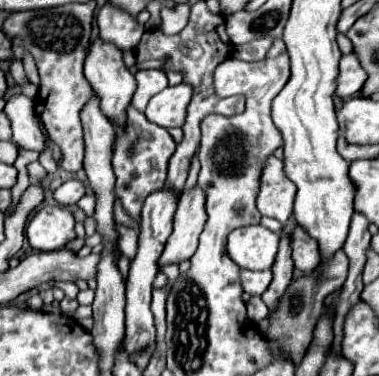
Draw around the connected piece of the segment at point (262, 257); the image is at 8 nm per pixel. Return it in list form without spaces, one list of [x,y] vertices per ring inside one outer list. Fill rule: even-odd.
[[[255,224],[243,226],[229,234],[227,252],[239,268],[247,270],[267,270],[275,262],[279,246],[279,234],[269,228]]]

